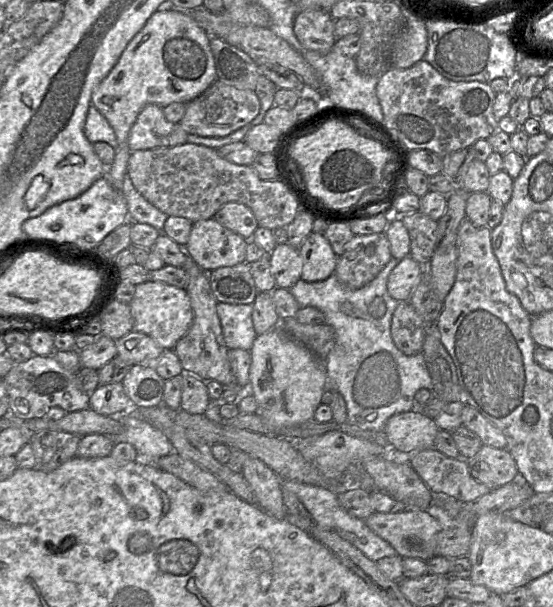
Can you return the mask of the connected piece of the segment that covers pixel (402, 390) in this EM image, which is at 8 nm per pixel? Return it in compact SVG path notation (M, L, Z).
M391 258L376 278L366 286L351 290L339 282L335 274L323 281L307 282L302 279L289 290L303 307L316 307L324 314L324 323L332 326L336 333L336 342L324 366L328 378L328 387L337 390L344 398L347 407L347 422L364 430L382 432L387 420L398 413L415 408L414 396L420 389L433 389L431 376L425 364L423 353L406 355L394 344L391 337L392 315L398 305L387 291L387 281L391 271L401 259Z

